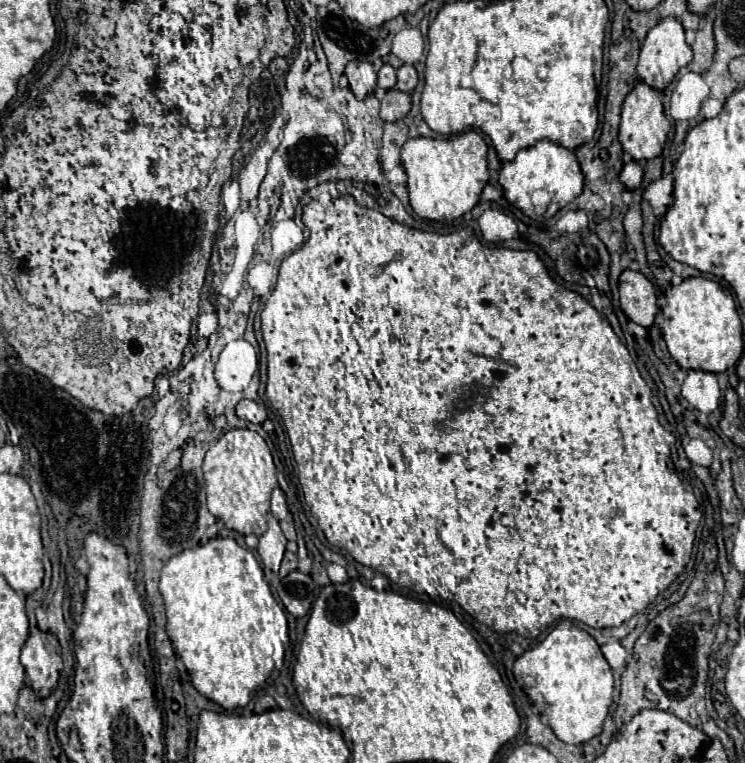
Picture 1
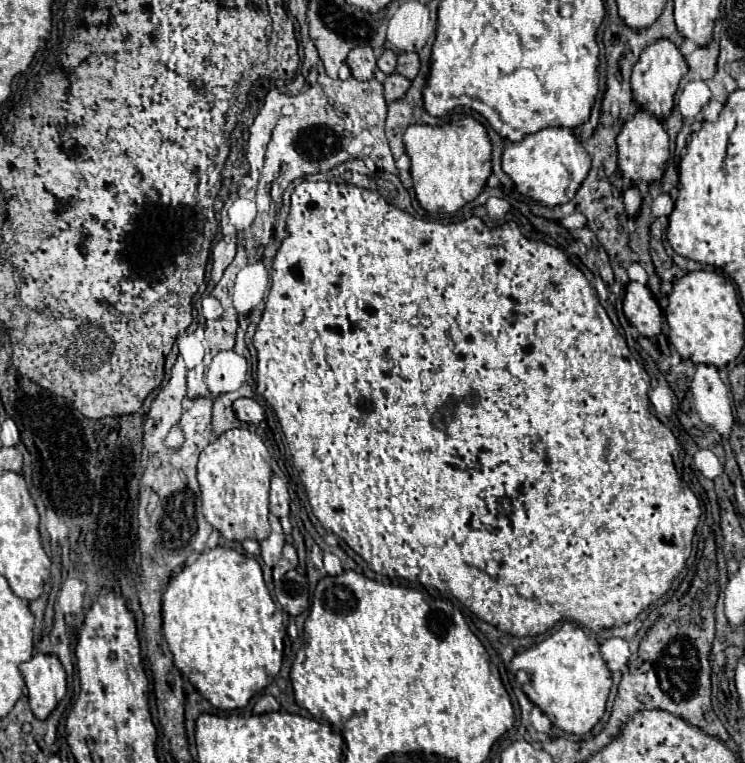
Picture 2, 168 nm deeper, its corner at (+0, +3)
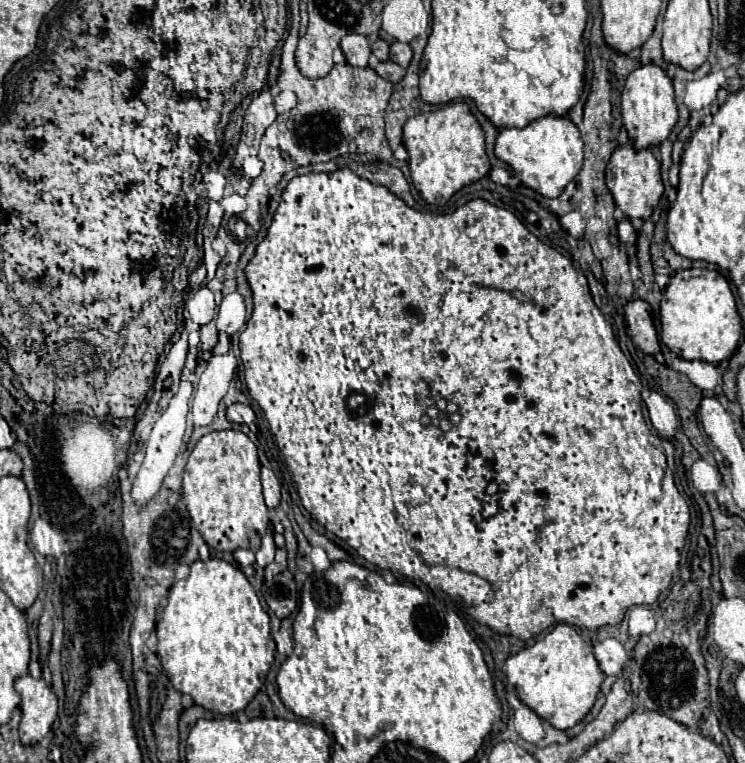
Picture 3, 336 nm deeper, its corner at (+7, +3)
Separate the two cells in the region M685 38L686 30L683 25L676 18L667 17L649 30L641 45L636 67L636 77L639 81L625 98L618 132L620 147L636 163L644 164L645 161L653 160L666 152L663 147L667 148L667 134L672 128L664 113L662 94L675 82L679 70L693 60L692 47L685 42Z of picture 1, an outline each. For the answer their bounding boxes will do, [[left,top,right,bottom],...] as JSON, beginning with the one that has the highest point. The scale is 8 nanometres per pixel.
[[636,17,693,93],[618,81,671,164]]

